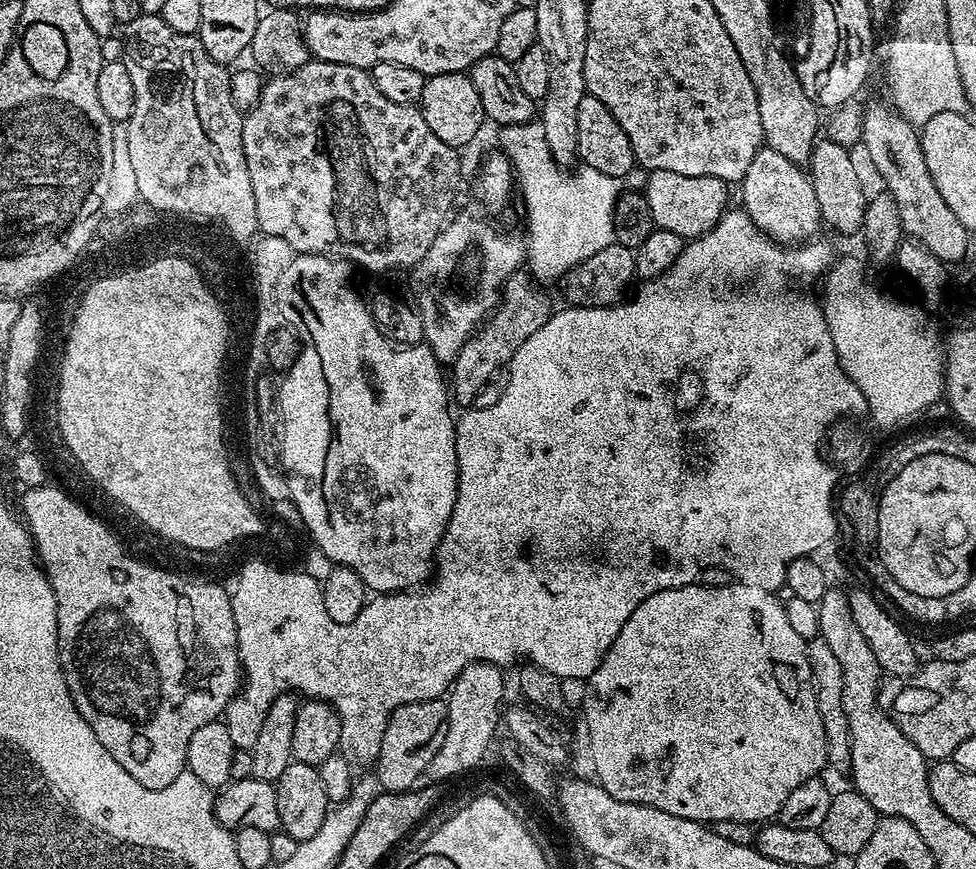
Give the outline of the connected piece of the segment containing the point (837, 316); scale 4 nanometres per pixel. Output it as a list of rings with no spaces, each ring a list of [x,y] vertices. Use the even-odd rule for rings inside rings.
[[[852,256],[837,259],[823,277],[824,296],[822,307],[830,338],[834,338],[840,364],[848,371],[848,376],[862,390],[867,411],[880,424],[896,424],[923,408],[928,408],[936,399],[941,399],[944,390],[945,349],[942,336],[936,333],[927,311],[919,303],[907,304],[904,300],[895,300],[887,296],[880,288],[868,281],[864,268]],[[864,360],[872,360],[872,372],[864,365]]]

